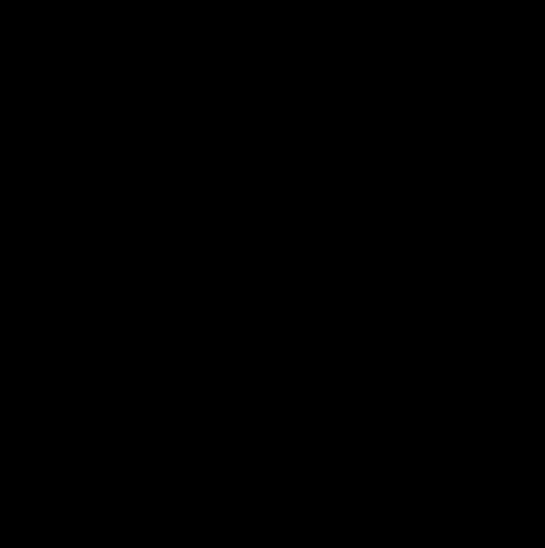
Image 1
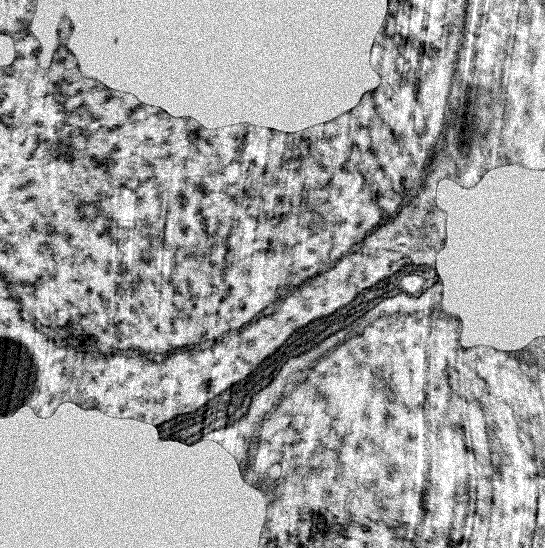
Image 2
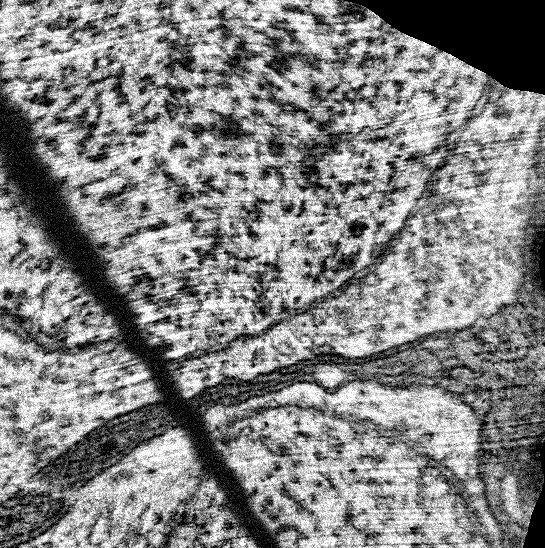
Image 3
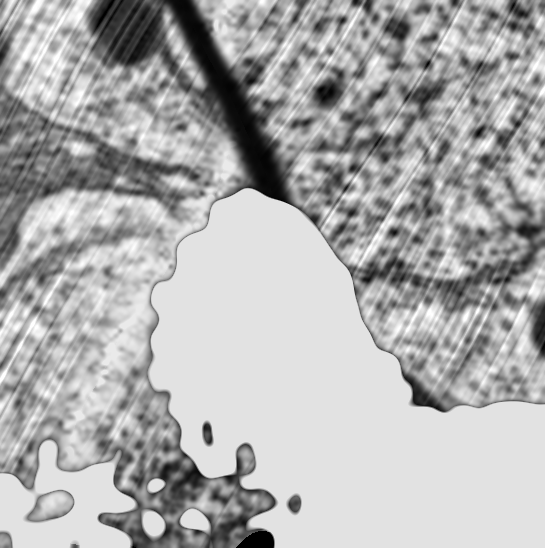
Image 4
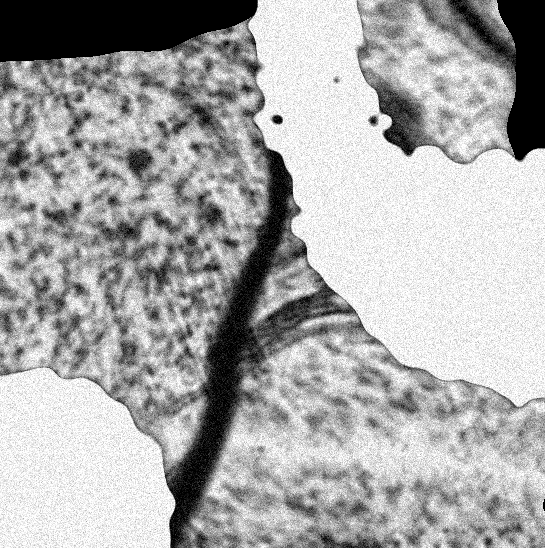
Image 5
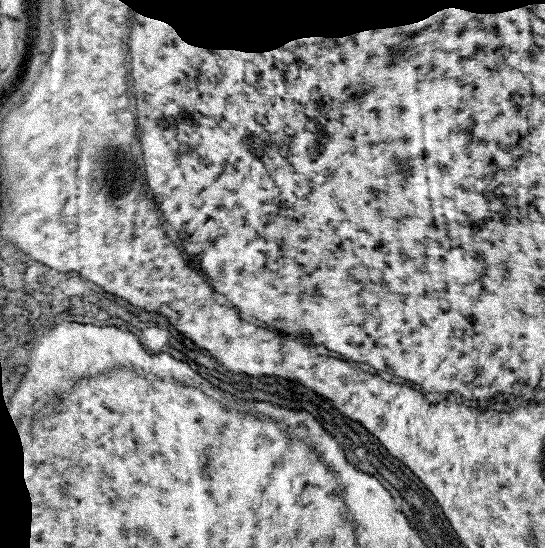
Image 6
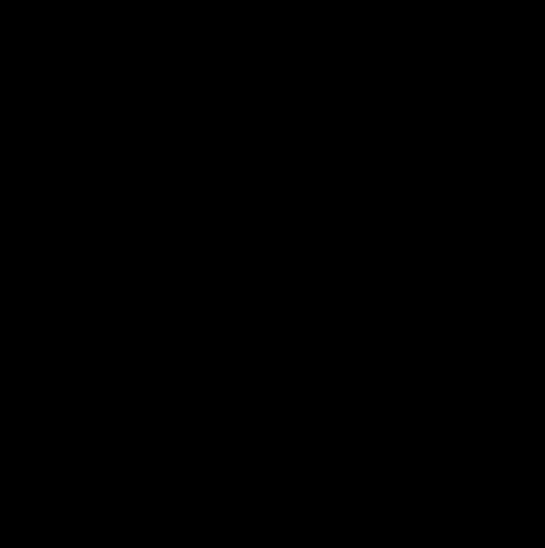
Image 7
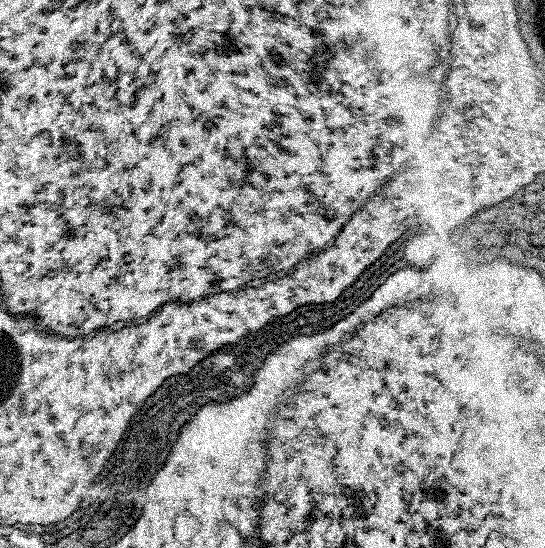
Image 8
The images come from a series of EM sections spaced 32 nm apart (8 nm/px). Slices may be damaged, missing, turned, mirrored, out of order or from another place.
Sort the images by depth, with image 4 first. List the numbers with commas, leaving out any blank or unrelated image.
4, 5, 6, 2, 3, 8

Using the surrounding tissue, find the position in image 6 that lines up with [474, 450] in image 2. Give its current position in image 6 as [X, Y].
[130, 494]

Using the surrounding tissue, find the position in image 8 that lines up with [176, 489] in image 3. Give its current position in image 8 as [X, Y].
[244, 474]

